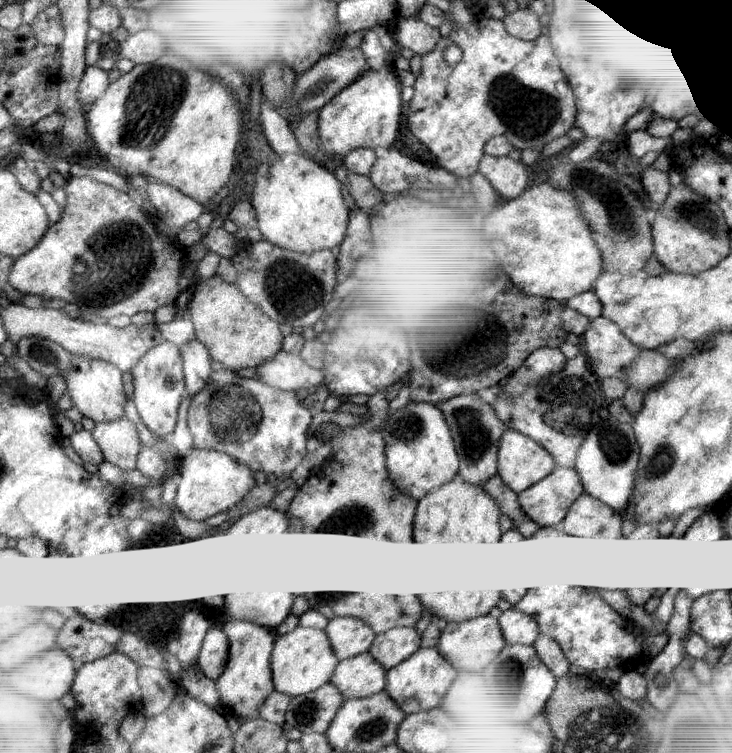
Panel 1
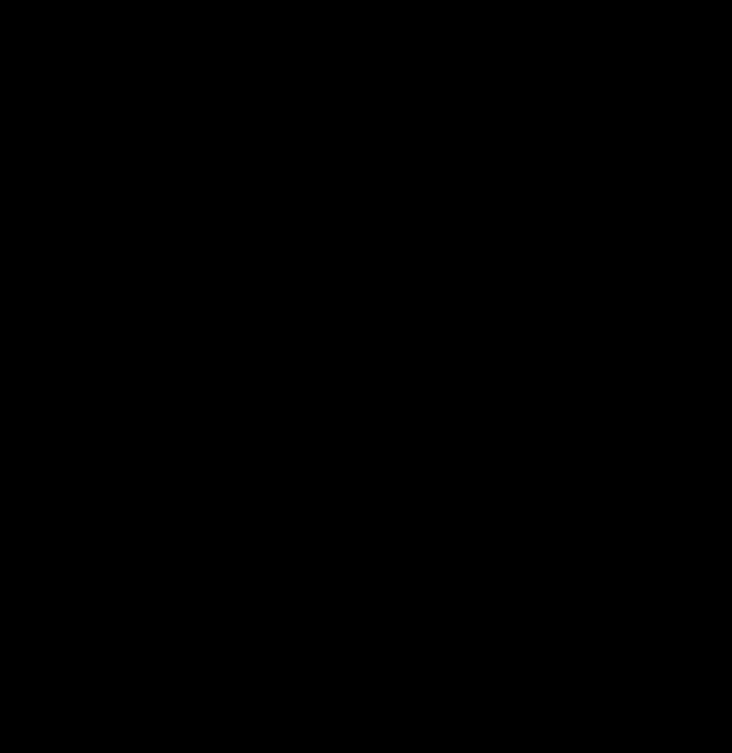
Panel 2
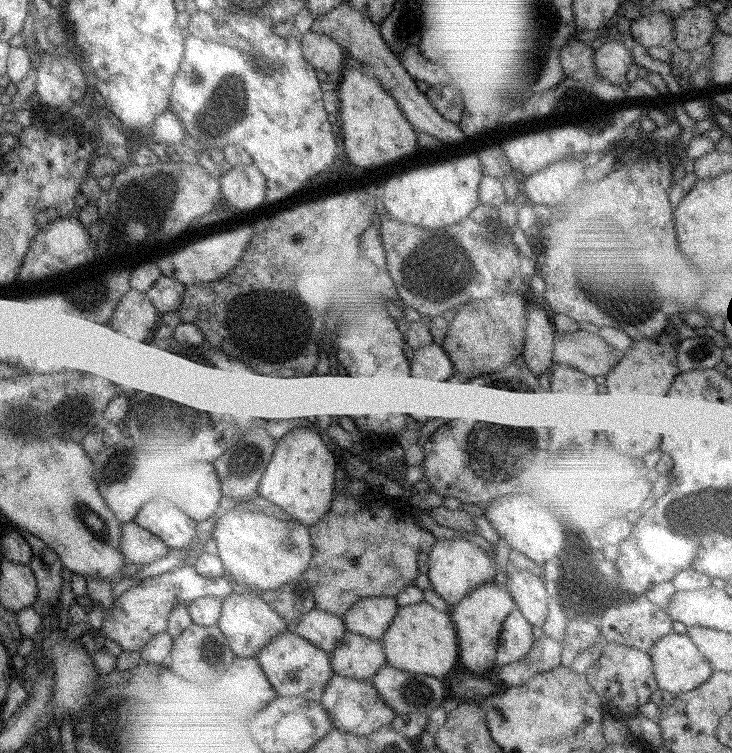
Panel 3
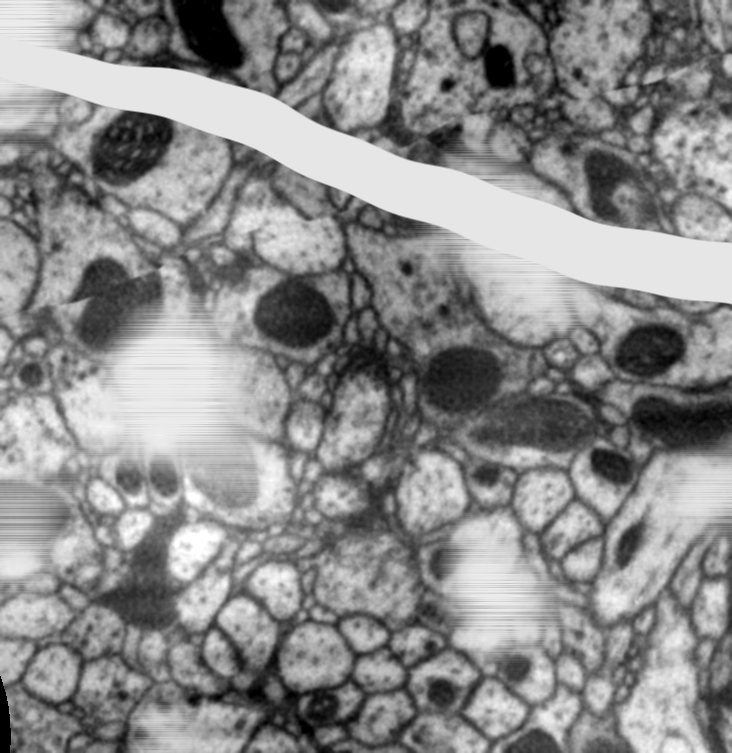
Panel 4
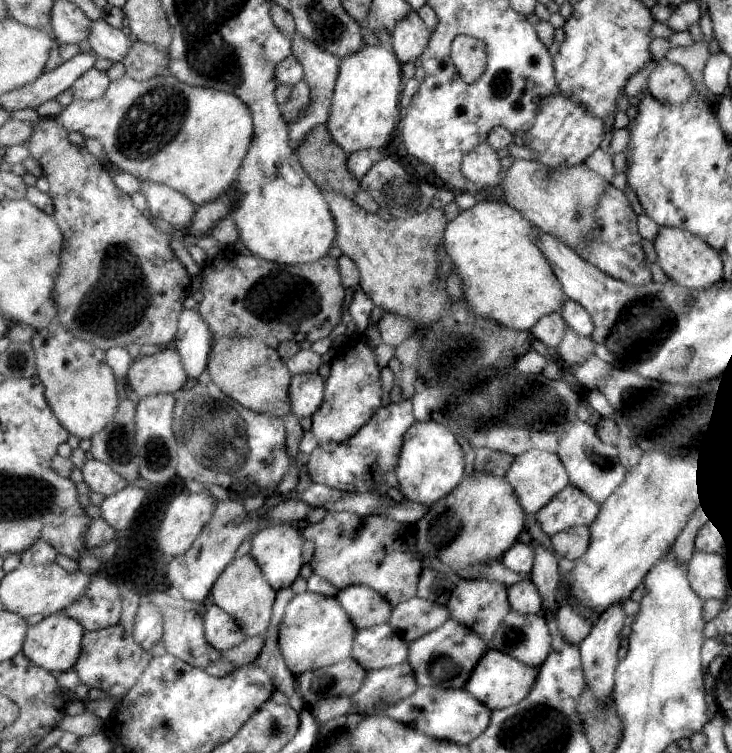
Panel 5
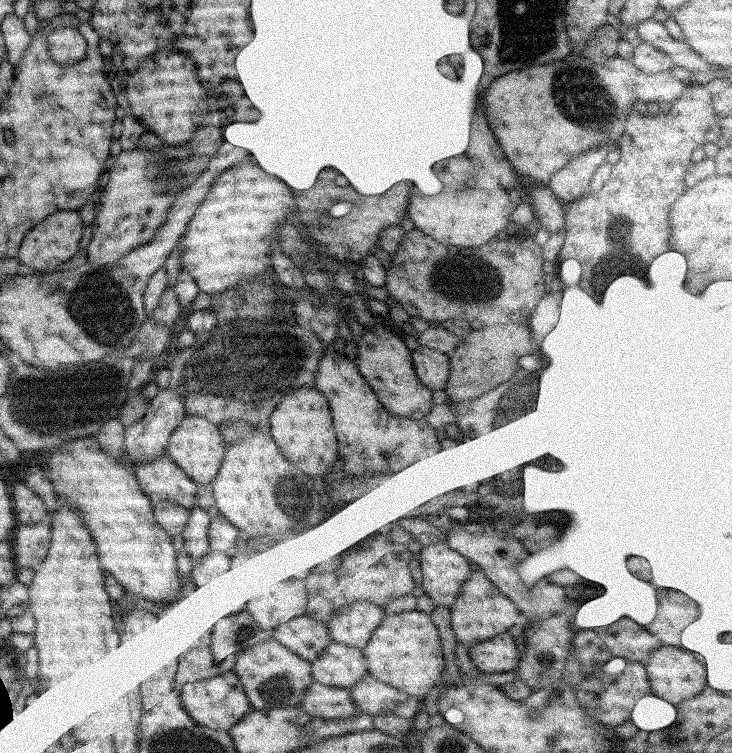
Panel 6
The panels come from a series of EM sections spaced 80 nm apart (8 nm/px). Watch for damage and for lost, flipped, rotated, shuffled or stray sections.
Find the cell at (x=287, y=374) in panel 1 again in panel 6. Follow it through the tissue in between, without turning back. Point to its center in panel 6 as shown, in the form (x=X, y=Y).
(x=429, y=366)

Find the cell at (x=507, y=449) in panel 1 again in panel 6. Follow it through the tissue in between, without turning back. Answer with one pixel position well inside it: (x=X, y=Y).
(x=197, y=449)

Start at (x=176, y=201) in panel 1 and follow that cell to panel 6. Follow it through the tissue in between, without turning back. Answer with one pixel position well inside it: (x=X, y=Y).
(x=573, y=180)

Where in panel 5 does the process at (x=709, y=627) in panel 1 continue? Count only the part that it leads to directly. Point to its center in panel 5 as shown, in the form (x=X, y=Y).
(x=707, y=573)

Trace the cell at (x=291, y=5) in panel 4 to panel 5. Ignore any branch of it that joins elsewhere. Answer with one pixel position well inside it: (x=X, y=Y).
(x=321, y=67)

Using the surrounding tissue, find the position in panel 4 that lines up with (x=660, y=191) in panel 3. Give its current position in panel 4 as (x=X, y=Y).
(x=50, y=230)

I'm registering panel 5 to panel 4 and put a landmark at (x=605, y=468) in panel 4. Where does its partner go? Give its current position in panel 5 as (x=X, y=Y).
(x=596, y=461)

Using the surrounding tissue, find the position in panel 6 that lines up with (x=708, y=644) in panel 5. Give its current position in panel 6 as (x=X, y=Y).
(x=28, y=618)

